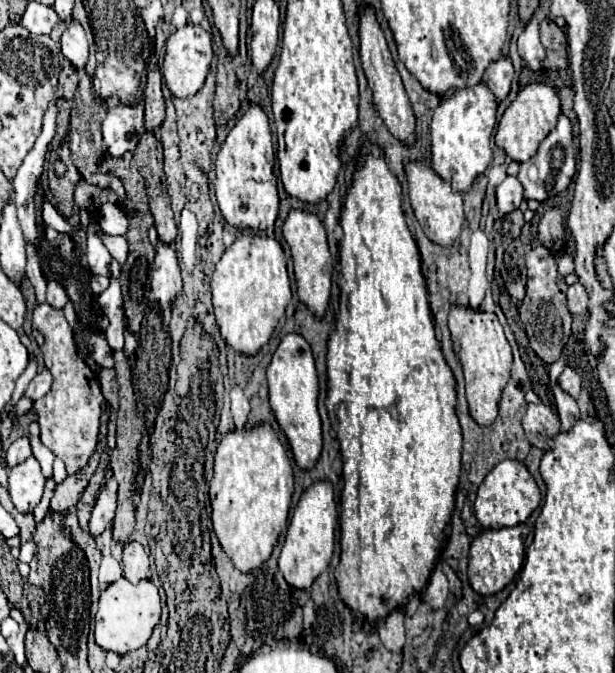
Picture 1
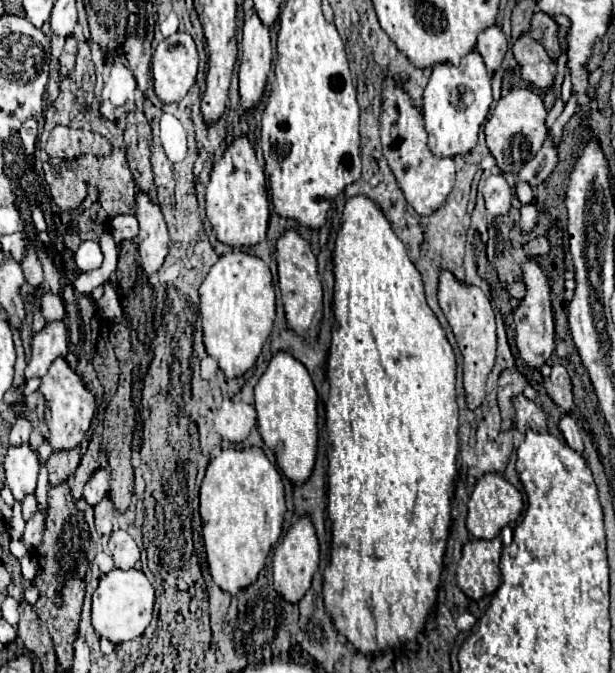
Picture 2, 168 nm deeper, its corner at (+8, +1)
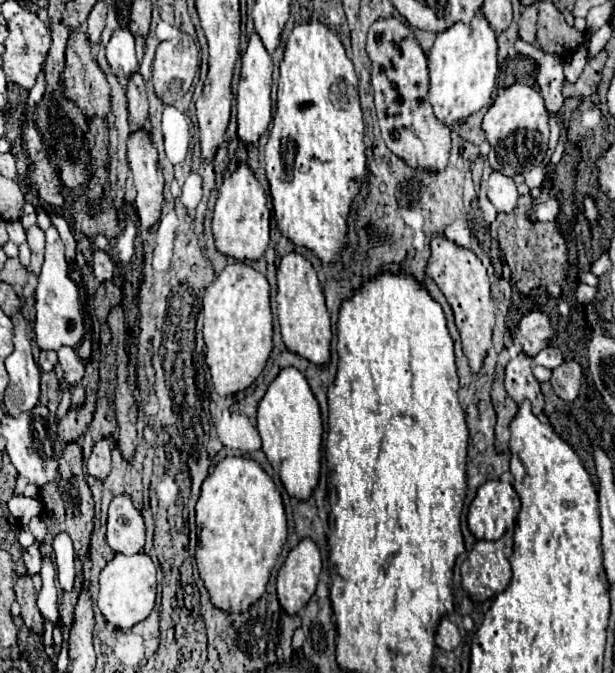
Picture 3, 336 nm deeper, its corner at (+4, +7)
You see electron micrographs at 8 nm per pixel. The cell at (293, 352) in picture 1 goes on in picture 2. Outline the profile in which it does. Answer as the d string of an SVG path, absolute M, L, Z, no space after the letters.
M279 350L273 354L255 386L255 410L259 432L267 448L275 452L277 466L291 482L305 482L317 456L317 392L305 366L289 352Z

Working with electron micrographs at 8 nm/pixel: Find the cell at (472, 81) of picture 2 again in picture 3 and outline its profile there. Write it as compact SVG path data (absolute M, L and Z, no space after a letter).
M479 10L473 16L475 24L453 24L445 32L439 32L433 48L429 50L429 74L431 90L429 102L435 116L447 126L471 116L479 108L491 102L491 92L497 78L497 34Z

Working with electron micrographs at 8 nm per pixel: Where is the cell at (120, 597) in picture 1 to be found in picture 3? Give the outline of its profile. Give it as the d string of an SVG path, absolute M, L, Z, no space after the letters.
M115 554L113 560L107 562L107 566L99 574L99 596L97 606L103 612L105 620L111 622L117 628L131 628L137 622L145 620L155 604L155 592L157 592L157 580L155 580L155 564L145 554Z

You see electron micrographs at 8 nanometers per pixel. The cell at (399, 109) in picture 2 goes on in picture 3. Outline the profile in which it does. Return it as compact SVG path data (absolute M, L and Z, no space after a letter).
M389 14L373 22L367 32L367 54L371 58L371 84L383 140L389 150L415 168L443 170L451 150L451 130L433 116L429 104L427 54L403 18Z

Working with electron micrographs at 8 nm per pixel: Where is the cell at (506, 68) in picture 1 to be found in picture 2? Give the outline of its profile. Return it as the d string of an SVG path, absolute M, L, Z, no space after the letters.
M491 26L491 28L483 30L477 40L477 52L481 54L481 58L489 70L489 76L493 76L501 68L501 62L507 52L507 38L505 38L503 30L499 26Z

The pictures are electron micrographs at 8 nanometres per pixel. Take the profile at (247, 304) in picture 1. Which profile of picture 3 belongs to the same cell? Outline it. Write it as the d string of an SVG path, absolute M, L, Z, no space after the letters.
M245 262L227 264L225 270L207 288L203 300L203 340L207 346L205 358L217 394L237 394L255 382L271 354L271 336L273 316L269 306L267 278Z

